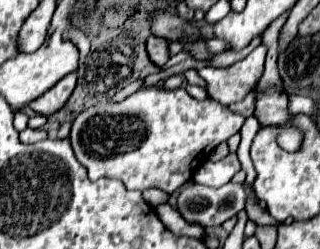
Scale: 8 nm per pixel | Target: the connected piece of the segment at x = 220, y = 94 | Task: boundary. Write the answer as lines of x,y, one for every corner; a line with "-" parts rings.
261,44
247,58
243,58
241,62
233,66
227,66
227,68
207,66
207,68
197,70
197,74
207,84
209,98
225,106
243,100
251,92
251,88
257,86
263,74
265,54
267,54
267,48

